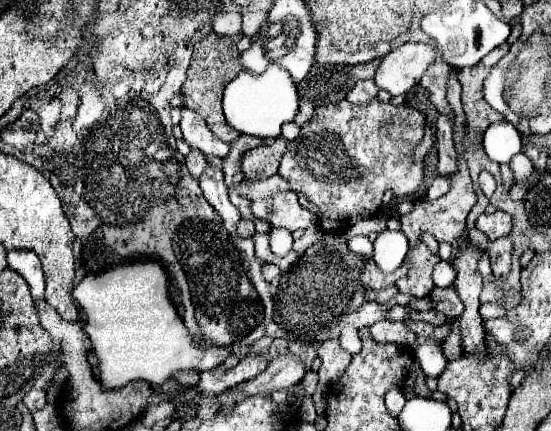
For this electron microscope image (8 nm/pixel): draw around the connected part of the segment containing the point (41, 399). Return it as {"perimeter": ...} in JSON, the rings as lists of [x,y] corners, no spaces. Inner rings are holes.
{"perimeter":[[[30,390],[24,396],[24,404],[28,406],[28,410],[40,410],[46,406],[46,392],[42,390]]]}

